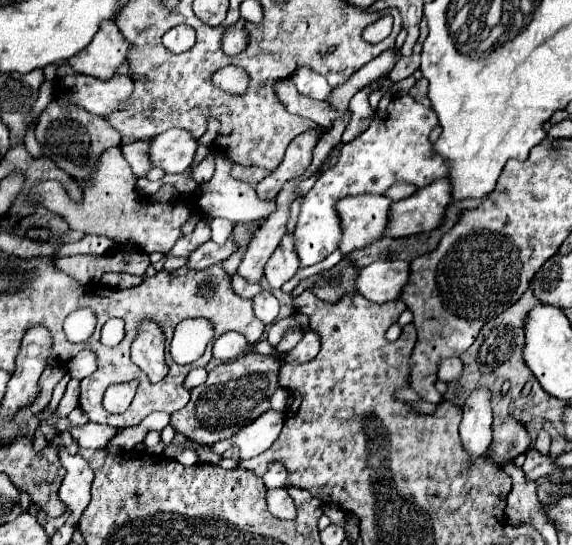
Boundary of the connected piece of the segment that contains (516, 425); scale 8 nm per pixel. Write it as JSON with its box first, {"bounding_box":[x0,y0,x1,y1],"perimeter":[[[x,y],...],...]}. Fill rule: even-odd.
{"bounding_box":[491,415,531,465],"perimeter":[[[511,415],[493,419],[493,451],[491,457],[503,465],[509,459],[515,459],[519,453],[529,449],[531,437],[527,427]]]}

